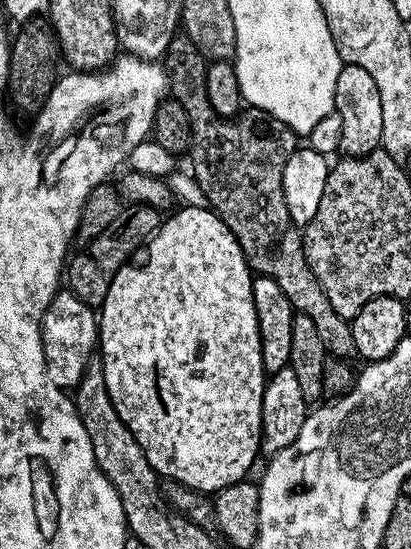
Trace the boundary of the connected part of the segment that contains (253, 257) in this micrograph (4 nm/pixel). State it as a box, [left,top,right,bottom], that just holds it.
[162,35,356,359]

